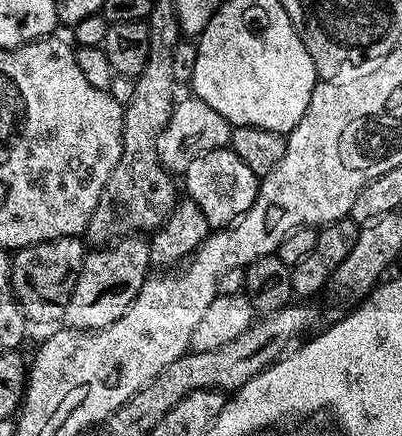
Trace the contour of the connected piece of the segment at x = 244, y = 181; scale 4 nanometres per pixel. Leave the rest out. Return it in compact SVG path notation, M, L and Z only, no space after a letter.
M224 148L197 156L197 160L189 164L185 181L186 197L192 198L197 208L201 208L212 228L222 228L232 225L245 212L249 212L261 180L242 162L241 156L234 154L230 148Z

